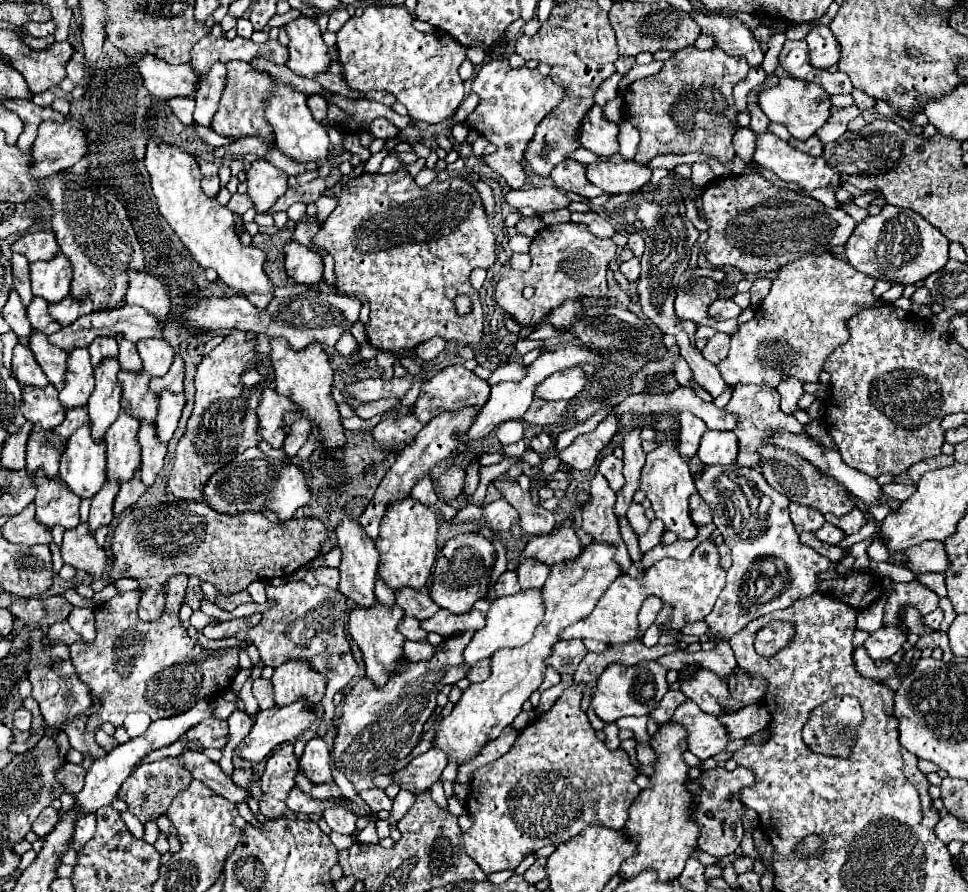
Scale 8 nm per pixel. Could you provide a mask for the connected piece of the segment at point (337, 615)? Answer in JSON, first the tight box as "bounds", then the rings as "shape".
{"bounds":[247,582,357,698],"shape":[[[285,582],[279,586],[267,584],[267,602],[275,604],[265,610],[261,622],[247,632],[261,654],[261,662],[277,668],[287,660],[305,660],[315,672],[327,678],[325,698],[333,698],[341,692],[357,672],[357,662],[345,638],[345,620],[349,614],[347,598],[327,586],[311,588],[307,582]]]}

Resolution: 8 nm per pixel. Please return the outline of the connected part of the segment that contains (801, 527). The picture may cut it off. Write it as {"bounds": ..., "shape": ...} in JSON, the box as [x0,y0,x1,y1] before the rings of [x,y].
{"bounds":[789,504,825,532],"shape":[[[789,504],[789,512],[791,512],[791,520],[793,520],[797,532],[815,532],[825,524],[823,514],[819,514],[817,510],[813,510],[809,506]]]}

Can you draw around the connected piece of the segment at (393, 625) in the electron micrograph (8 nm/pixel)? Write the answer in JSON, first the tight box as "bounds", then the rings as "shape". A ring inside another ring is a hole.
{"bounds":[349,602,407,686],"shape":[[[375,602],[371,608],[355,606],[349,614],[349,634],[359,644],[363,652],[363,662],[367,668],[367,678],[375,682],[375,686],[385,686],[389,678],[397,674],[401,658],[405,658],[403,644],[407,638],[403,638],[403,634],[399,634],[397,630],[401,620],[403,620],[403,610],[397,604],[391,608],[385,608],[379,602]]]}

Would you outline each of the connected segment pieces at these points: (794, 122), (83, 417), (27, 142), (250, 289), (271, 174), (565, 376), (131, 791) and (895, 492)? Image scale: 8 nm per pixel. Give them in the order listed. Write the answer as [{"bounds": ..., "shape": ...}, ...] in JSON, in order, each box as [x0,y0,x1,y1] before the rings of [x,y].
[{"bounds":[757,76,831,140],"shape":[[[793,76],[781,78],[779,84],[769,90],[761,90],[757,98],[759,98],[759,108],[767,114],[767,118],[771,122],[787,126],[791,136],[797,140],[807,140],[809,136],[813,136],[831,116],[829,94],[817,84],[811,84],[801,78],[793,78]]]},{"bounds":[53,408,89,438],"shape":[[[77,408],[77,410],[69,410],[65,414],[65,420],[63,424],[59,424],[59,428],[55,428],[53,432],[59,436],[59,438],[69,438],[77,428],[81,428],[83,424],[87,424],[89,418],[87,418],[87,408]]]},{"bounds":[3,100,69,150],"shape":[[[5,100],[3,104],[5,104],[9,110],[13,110],[13,112],[23,120],[23,124],[25,124],[25,130],[23,130],[23,134],[19,136],[19,142],[17,142],[19,150],[31,148],[33,138],[37,136],[37,128],[39,128],[41,122],[45,122],[45,120],[67,122],[67,120],[69,120],[69,116],[57,114],[57,112],[51,110],[51,108],[41,108],[41,106],[33,104],[33,102],[25,102],[25,100]]]},{"bounds":[145,140,275,310],"shape":[[[151,140],[147,142],[145,168],[151,176],[151,188],[157,198],[159,212],[187,246],[191,256],[199,262],[201,268],[213,268],[219,278],[237,294],[245,296],[257,310],[265,310],[273,300],[275,286],[263,270],[267,254],[253,244],[241,244],[233,226],[233,212],[225,206],[219,206],[215,198],[209,198],[201,190],[201,172],[199,164],[191,154],[185,154],[165,142]]]},{"bounds":[247,160,287,214],"shape":[[[257,160],[247,170],[247,194],[253,200],[257,214],[265,214],[277,202],[277,198],[287,190],[287,174],[277,170],[265,160]]]},{"bounds":[535,368,585,400],"shape":[[[567,368],[547,376],[541,386],[535,386],[535,398],[547,400],[571,400],[581,392],[585,376],[581,368]]]},{"bounds":[119,758,191,824],"shape":[[[163,758],[159,762],[153,764],[143,764],[141,768],[137,768],[121,786],[119,790],[119,798],[127,802],[129,812],[135,814],[143,824],[147,820],[155,820],[159,814],[165,814],[173,796],[177,792],[181,792],[183,788],[189,786],[191,782],[191,774],[185,768],[185,764],[179,758]]]},{"bounds":[881,482,913,500],"shape":[[[891,482],[891,484],[885,484],[881,486],[883,490],[883,496],[887,498],[893,498],[893,500],[907,500],[911,494],[913,494],[913,486],[911,484],[903,484],[903,482]]]}]

